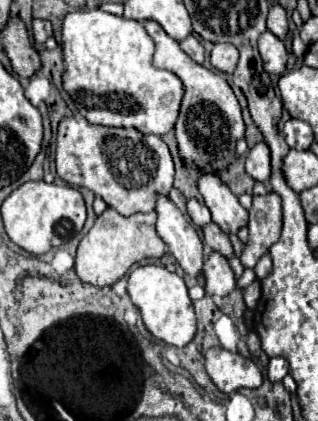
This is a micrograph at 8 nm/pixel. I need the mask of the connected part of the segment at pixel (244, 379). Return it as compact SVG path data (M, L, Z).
M210 348L206 350L204 358L208 376L224 394L240 388L258 388L262 384L262 374L258 366L242 354L224 348Z

